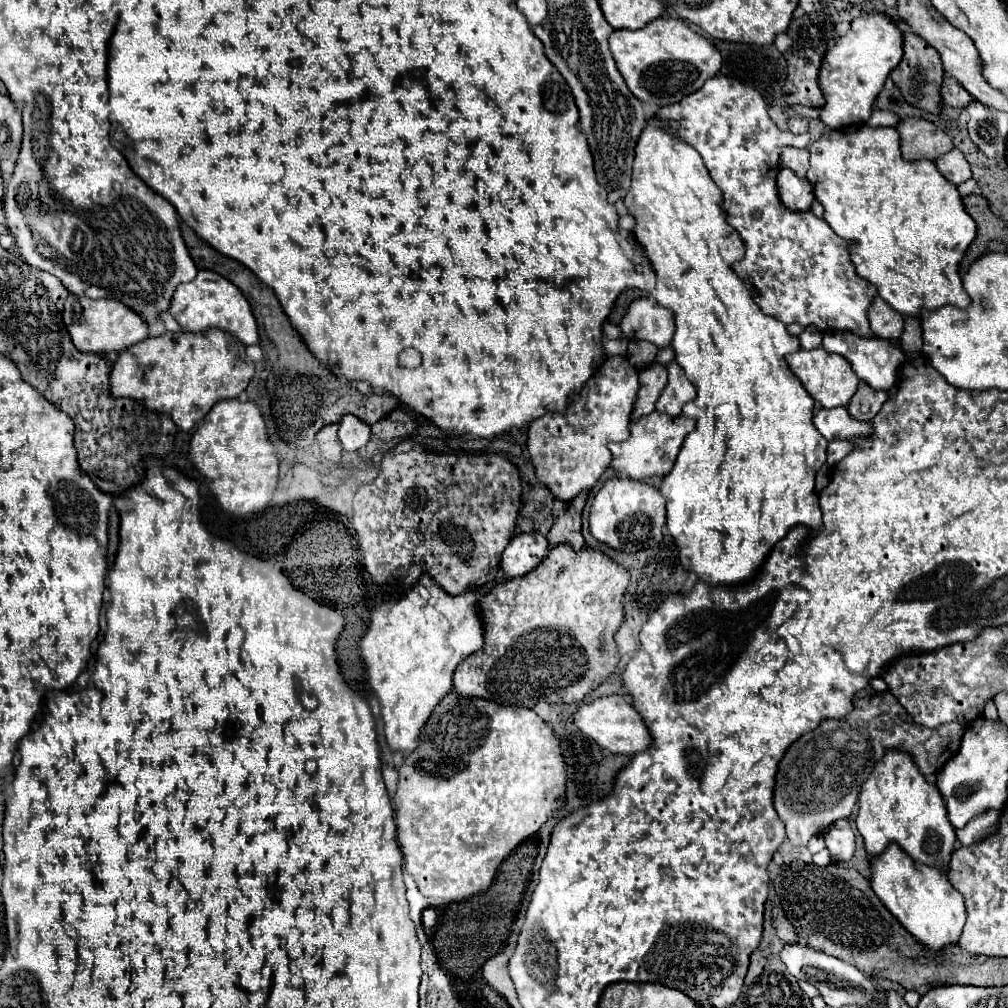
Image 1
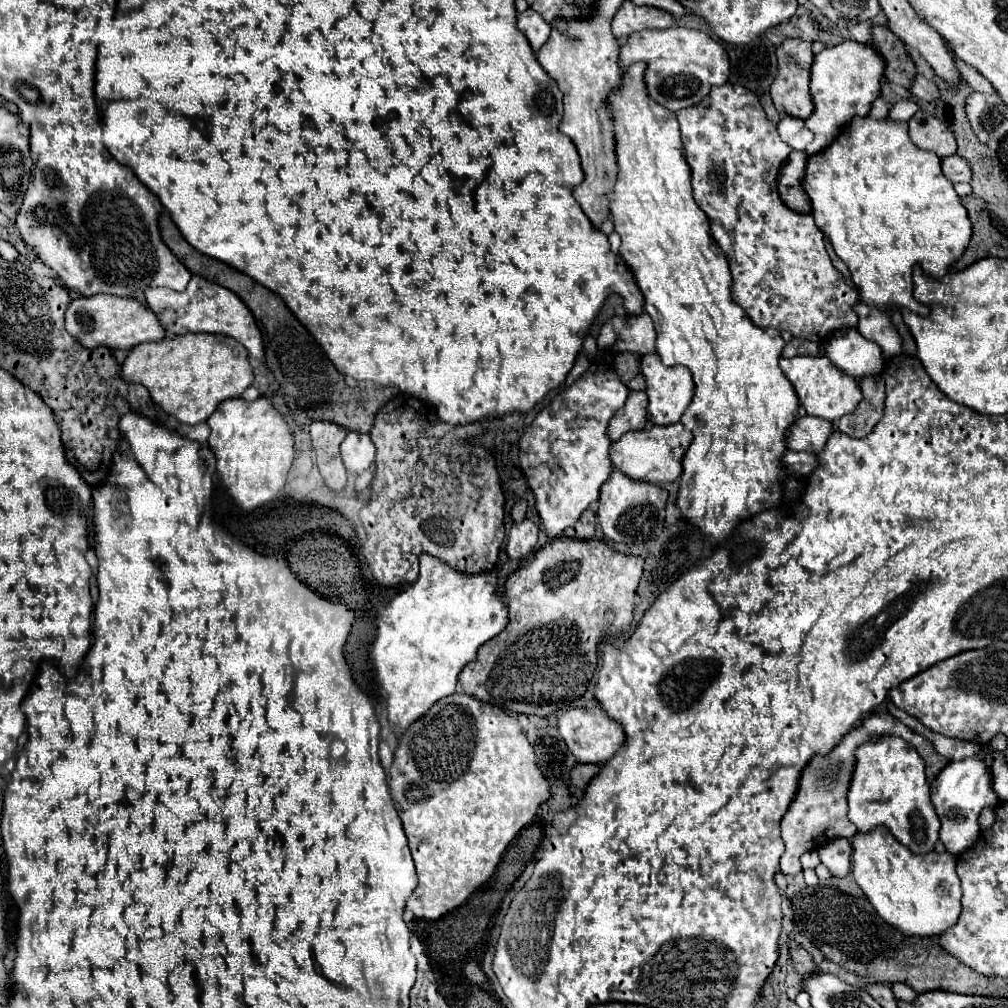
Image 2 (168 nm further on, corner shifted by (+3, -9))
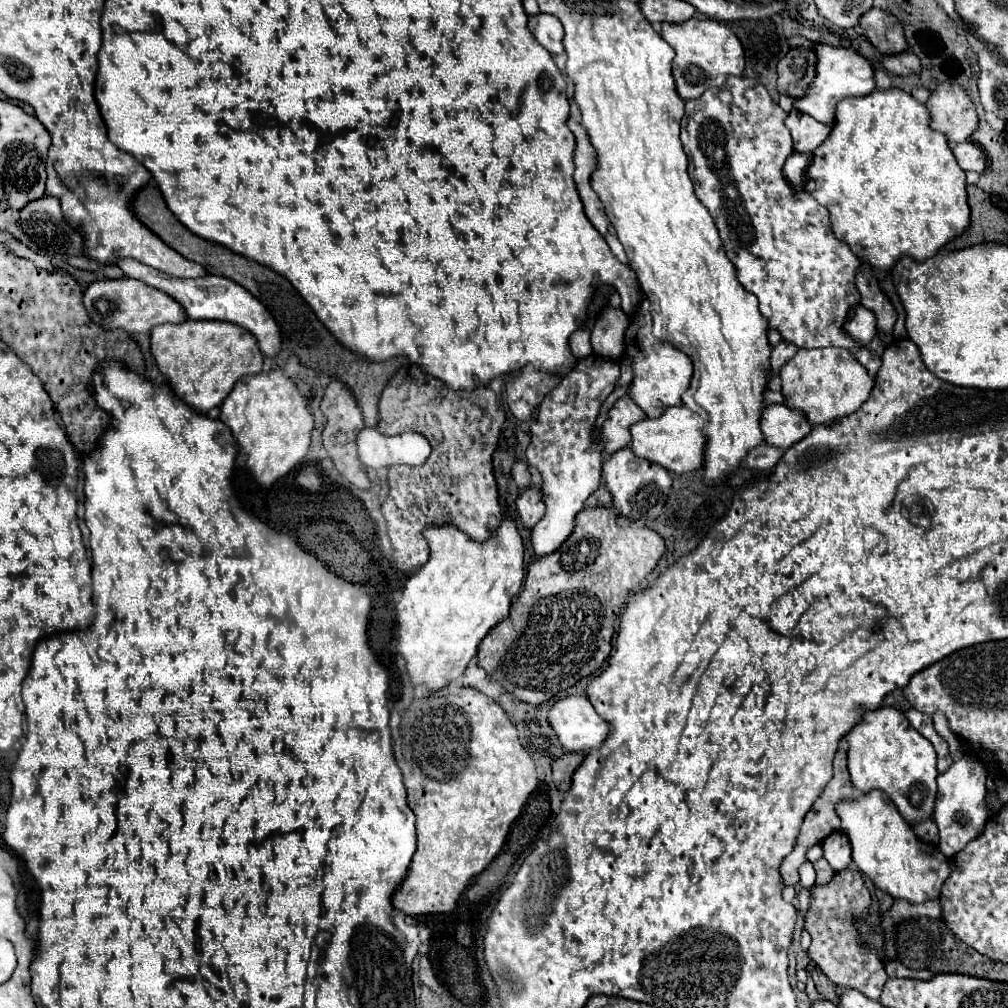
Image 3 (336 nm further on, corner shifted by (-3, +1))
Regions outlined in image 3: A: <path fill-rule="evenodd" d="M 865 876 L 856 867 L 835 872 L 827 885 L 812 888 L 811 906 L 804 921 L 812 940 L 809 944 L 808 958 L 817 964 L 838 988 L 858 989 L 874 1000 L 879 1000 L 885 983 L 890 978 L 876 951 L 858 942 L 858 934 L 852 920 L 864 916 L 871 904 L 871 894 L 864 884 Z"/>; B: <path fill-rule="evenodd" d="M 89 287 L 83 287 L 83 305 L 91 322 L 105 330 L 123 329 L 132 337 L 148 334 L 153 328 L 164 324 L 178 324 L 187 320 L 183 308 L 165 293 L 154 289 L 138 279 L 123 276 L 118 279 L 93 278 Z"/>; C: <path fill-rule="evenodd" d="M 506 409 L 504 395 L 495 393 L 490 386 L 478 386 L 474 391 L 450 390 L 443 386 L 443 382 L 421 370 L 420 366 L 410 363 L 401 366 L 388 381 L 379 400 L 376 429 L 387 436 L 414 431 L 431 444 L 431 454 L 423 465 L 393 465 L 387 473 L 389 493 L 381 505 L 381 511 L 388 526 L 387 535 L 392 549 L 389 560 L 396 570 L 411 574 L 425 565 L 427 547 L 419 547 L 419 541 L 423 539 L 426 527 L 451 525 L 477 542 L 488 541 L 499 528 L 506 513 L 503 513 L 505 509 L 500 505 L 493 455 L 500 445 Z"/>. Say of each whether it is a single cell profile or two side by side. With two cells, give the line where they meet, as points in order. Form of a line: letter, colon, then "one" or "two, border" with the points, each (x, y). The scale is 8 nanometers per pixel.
A: one
B: one
C: one

